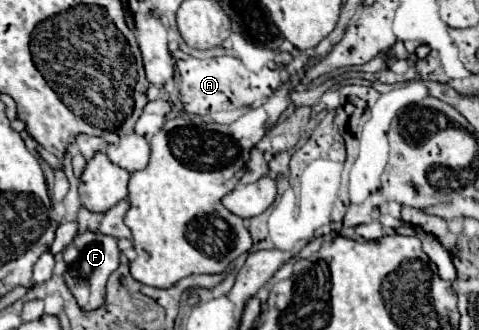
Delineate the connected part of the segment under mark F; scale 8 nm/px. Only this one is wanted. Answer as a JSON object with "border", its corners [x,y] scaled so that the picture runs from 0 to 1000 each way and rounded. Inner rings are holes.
{"border":[[[161,709],[157,727],[136,752],[132,782],[140,794],[140,824],[136,824],[136,855],[152,897],[161,903],[165,927],[173,939],[198,939],[215,921],[219,909],[219,855],[232,836],[232,824],[244,818],[248,806],[248,752],[244,752],[244,721],[236,715],[215,715],[215,709]]]}

